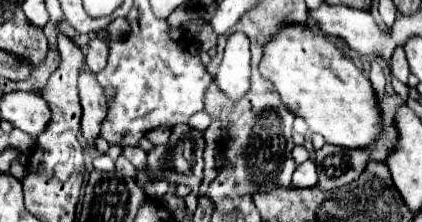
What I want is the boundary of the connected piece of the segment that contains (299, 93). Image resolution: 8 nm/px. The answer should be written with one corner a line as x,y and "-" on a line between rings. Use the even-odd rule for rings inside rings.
306,24
280,26
278,32
272,34
272,38
266,42
258,68
262,78
266,78
268,82
276,86
276,92
280,94
280,100
284,102
284,106
288,106
288,110
292,110
294,116
304,118
308,122
310,132
324,136
328,144
344,146
344,148
368,148
378,138
382,118
376,106
376,96
374,96
370,80
340,48
336,48
316,28
310,28

